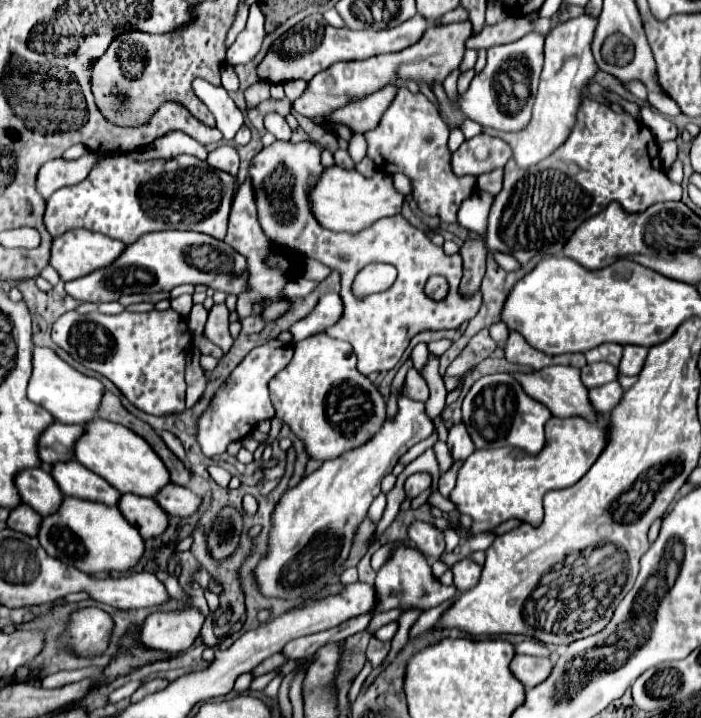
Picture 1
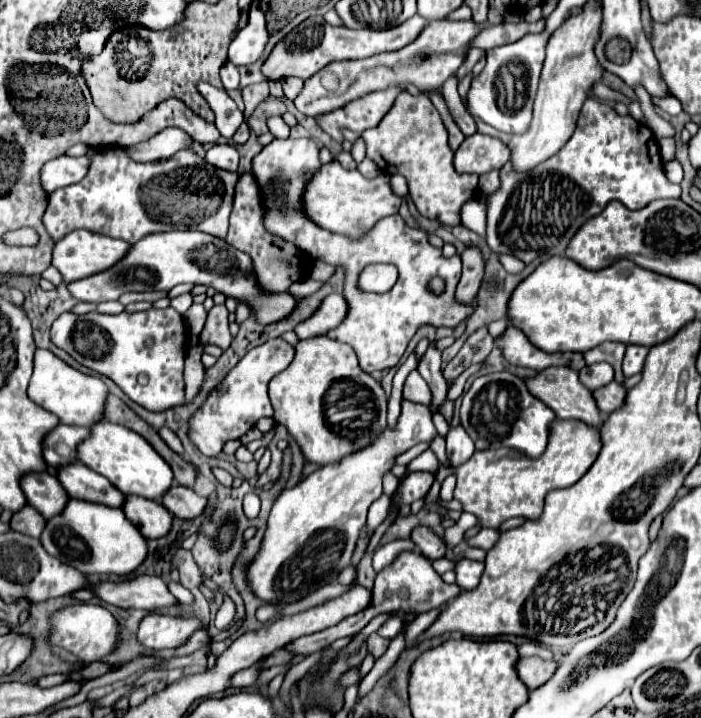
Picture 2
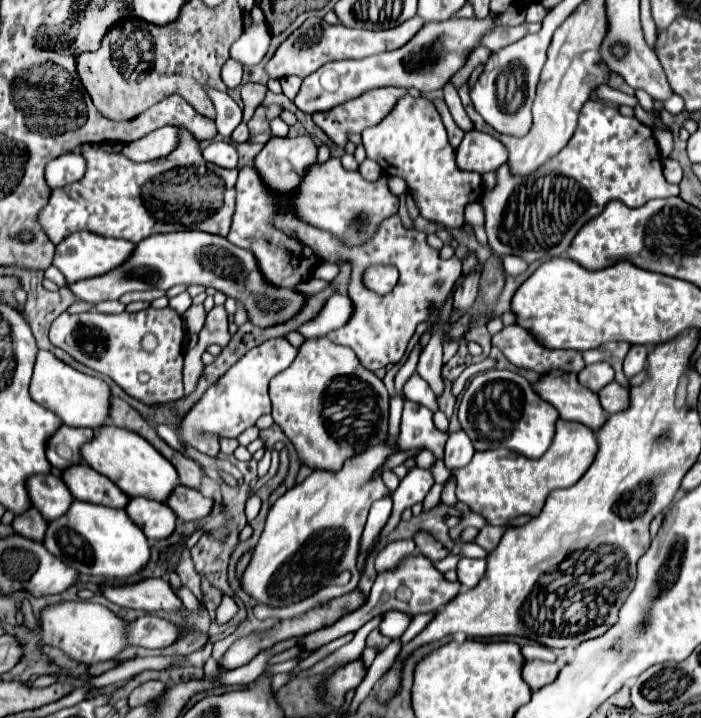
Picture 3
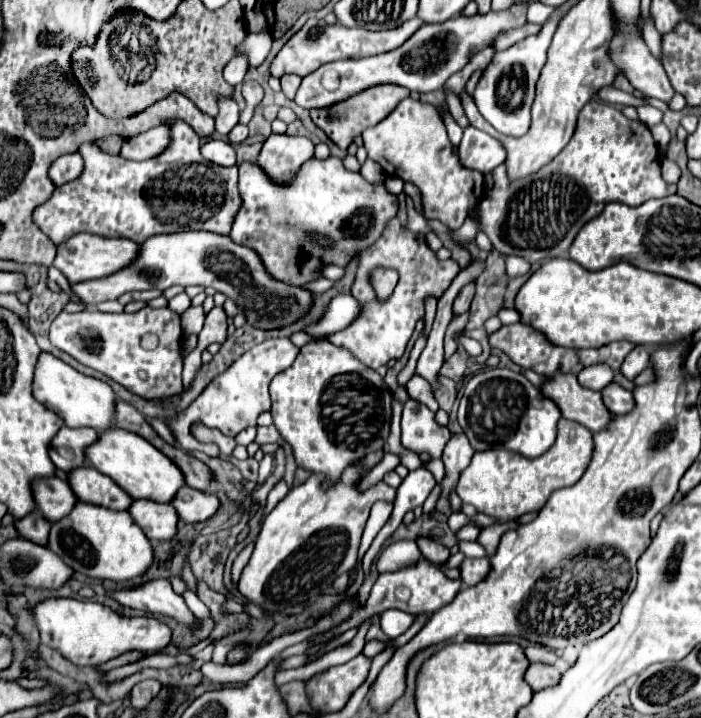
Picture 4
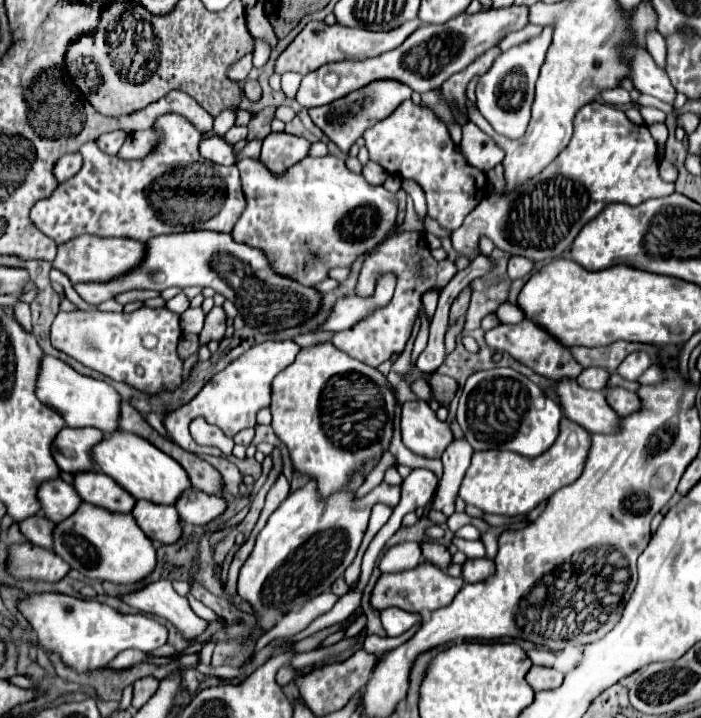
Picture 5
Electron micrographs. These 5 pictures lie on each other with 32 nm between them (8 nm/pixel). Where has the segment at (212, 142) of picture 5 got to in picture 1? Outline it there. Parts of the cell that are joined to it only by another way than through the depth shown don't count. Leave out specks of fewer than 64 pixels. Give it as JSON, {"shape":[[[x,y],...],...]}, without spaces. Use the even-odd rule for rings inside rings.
{"shape":[[[230,144],[216,146],[214,150],[210,150],[206,162],[208,162],[212,168],[224,170],[224,172],[234,174],[234,176],[238,174],[238,152],[236,152],[236,148],[230,146]]]}

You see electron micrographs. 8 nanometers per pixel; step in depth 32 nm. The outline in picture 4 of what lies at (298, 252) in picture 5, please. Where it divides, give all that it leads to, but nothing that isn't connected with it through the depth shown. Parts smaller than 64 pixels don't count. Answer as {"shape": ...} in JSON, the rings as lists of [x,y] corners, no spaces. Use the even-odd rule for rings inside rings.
{"shape":[[[328,156],[326,160],[320,158],[312,158],[306,160],[302,164],[302,168],[296,170],[296,174],[292,176],[290,182],[280,184],[274,182],[256,162],[242,162],[238,164],[240,168],[240,196],[242,196],[242,206],[230,238],[236,244],[244,244],[252,250],[256,250],[264,262],[264,266],[268,268],[268,272],[272,272],[274,278],[290,282],[290,284],[298,284],[298,286],[306,286],[314,280],[322,278],[322,270],[326,268],[326,264],[338,264],[338,266],[348,266],[358,252],[362,252],[364,248],[368,248],[370,244],[374,244],[384,228],[388,226],[388,220],[392,220],[398,212],[398,198],[394,194],[390,194],[384,184],[370,184],[366,182],[360,174],[350,172],[344,168],[340,158]],[[314,236],[326,236],[332,244],[328,248],[318,246]]]}

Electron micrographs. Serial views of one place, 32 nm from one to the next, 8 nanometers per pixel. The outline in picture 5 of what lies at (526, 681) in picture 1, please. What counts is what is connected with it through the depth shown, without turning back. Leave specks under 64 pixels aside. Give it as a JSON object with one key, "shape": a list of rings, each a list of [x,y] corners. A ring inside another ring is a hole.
{"shape":[[[532,666],[530,672],[526,674],[528,684],[532,686],[534,692],[542,692],[542,690],[552,690],[558,688],[564,680],[564,674],[560,674],[554,668],[542,668],[542,666]]]}

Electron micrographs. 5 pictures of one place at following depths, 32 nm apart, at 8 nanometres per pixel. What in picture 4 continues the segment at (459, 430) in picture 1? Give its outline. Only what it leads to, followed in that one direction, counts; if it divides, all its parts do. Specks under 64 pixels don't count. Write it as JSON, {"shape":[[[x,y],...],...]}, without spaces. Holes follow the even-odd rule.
{"shape":[[[464,434],[460,436],[452,436],[448,446],[444,448],[444,454],[442,454],[442,462],[446,466],[446,476],[442,480],[442,492],[440,492],[440,498],[436,502],[436,510],[440,510],[442,514],[450,516],[452,514],[452,506],[450,506],[450,494],[456,490],[456,484],[460,480],[460,472],[464,468],[468,468],[470,460],[472,460],[472,454],[474,454],[474,448],[470,446],[468,438]]]}

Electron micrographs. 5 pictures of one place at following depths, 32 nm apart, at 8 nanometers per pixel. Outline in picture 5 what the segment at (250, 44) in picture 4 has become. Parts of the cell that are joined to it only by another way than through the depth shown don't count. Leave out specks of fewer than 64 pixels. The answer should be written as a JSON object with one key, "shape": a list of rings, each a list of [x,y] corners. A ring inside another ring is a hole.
{"shape":[[[256,40],[256,46],[254,46],[254,50],[252,50],[252,56],[254,56],[254,68],[262,68],[262,66],[268,62],[268,58],[270,58],[270,48],[268,48],[268,44]]]}

